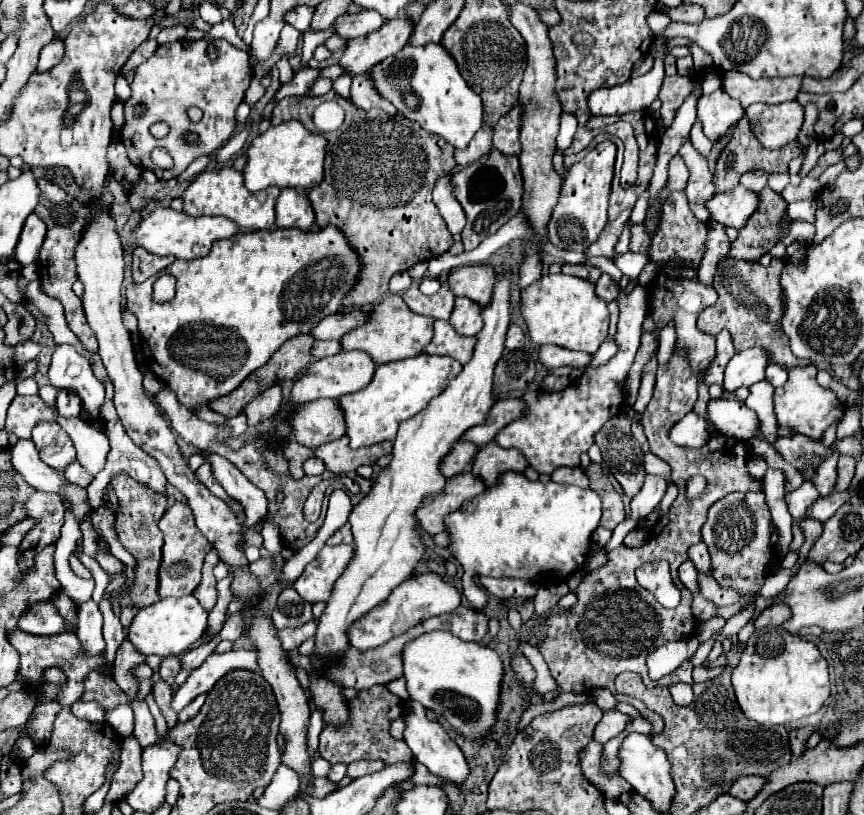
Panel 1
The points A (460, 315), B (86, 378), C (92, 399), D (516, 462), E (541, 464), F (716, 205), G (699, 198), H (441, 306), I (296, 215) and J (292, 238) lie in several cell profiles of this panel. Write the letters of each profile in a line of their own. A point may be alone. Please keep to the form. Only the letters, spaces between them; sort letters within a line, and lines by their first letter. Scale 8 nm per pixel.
A
B C
D
E
F
G
H
I
J

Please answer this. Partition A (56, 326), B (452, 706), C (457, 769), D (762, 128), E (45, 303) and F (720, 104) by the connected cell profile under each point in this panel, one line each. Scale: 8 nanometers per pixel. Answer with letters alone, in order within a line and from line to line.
A E
B
C
D
F

